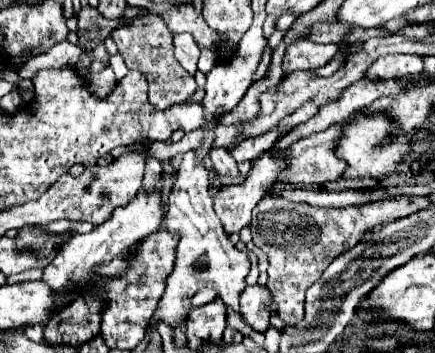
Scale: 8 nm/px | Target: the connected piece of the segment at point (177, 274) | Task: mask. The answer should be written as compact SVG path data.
M188 151L182 157L182 165L176 173L176 181L170 193L170 201L168 201L168 231L178 235L178 245L176 245L176 261L174 261L174 269L172 275L168 275L168 283L166 283L166 291L158 303L158 309L150 321L150 325L154 325L154 321L166 321L170 327L178 327L182 323L182 319L186 317L188 309L190 309L190 297L202 289L202 287L212 287L218 297L222 297L222 301L232 307L234 311L240 309L240 291L244 291L246 283L246 275L250 271L250 261L246 257L244 251L238 251L234 247L234 243L228 239L228 235L222 231L222 223L218 219L218 215L212 209L212 193L210 193L210 171L204 167L204 163L200 159L196 159L196 151Z

